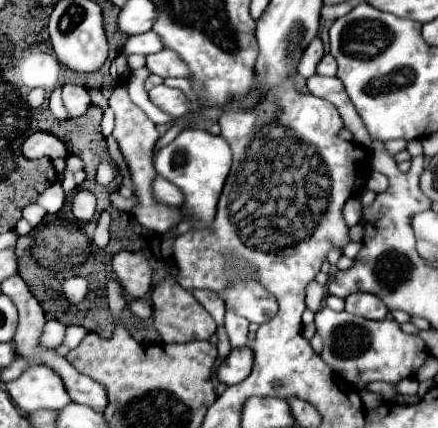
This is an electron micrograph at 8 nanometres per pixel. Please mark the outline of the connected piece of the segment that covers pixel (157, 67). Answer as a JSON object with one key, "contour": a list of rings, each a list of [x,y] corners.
{"contour":[[[171,49],[147,57],[147,69],[159,77],[191,77],[189,67]]]}

